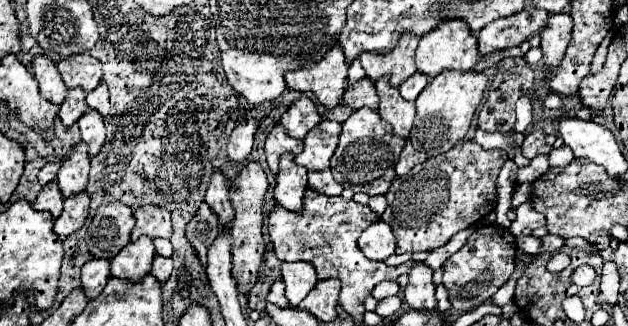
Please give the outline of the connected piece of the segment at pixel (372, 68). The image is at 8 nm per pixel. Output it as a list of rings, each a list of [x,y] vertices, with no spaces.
[[[403,34],[403,38],[399,38],[399,44],[395,46],[395,50],[387,52],[387,54],[371,54],[371,52],[363,52],[359,56],[367,78],[371,82],[375,82],[381,76],[389,76],[391,86],[399,86],[403,80],[407,80],[417,68],[415,68],[415,48],[419,44],[419,36],[415,34]]]

